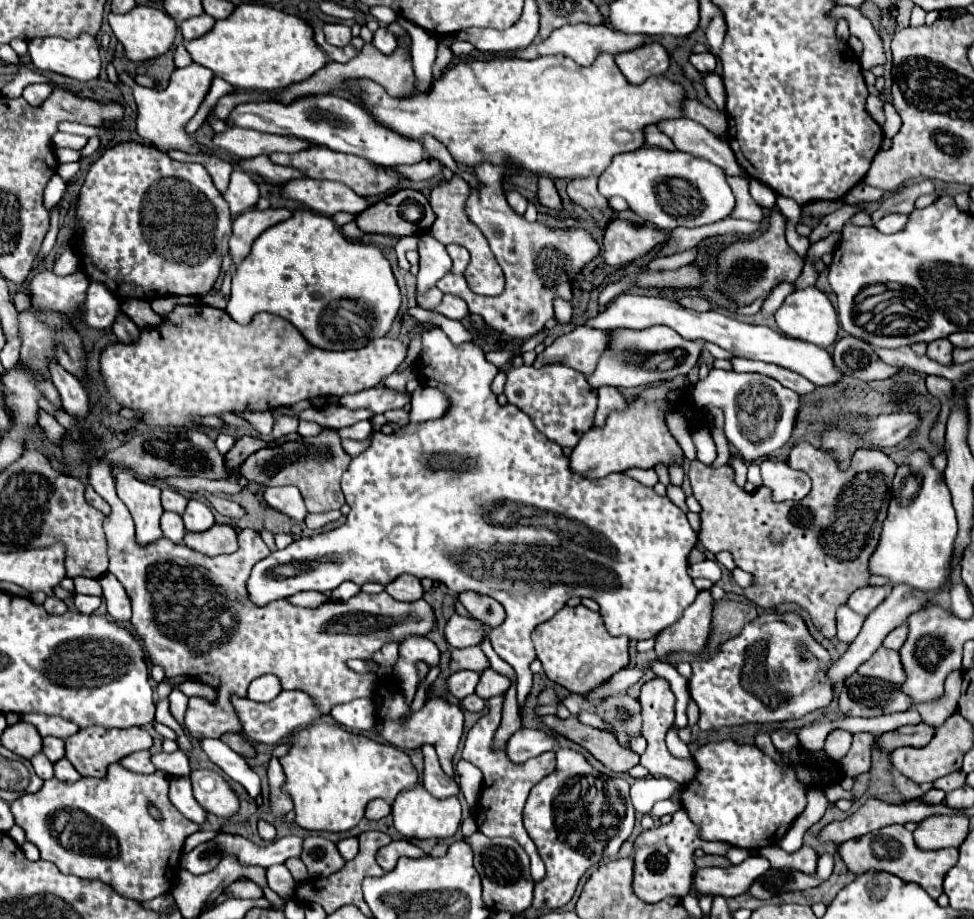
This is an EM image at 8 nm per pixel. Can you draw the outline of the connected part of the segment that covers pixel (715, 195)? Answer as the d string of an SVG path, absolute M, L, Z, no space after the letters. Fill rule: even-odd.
M640 148L634 152L622 152L616 154L612 158L612 164L602 172L600 176L600 184L598 190L604 198L612 198L612 196L622 196L628 204L630 210L634 214L638 214L644 222L650 222L654 226L658 226L660 230L674 230L674 228L696 228L696 226L704 226L704 224L712 224L718 220L724 220L732 214L734 210L734 194L726 182L724 172L710 164L704 162L704 158L698 158L694 154L688 152L666 152L660 148Z

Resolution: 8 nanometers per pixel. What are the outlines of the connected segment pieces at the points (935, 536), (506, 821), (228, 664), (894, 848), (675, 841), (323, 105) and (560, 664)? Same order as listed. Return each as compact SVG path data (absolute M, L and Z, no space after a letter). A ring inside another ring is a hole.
M914 450L908 454L906 462L898 466L898 472L896 472L896 478L894 478L894 498L890 502L890 508L888 508L888 518L884 522L884 528L882 528L882 538L880 538L880 544L876 548L876 552L870 556L870 572L872 574L880 574L880 576L886 576L892 580L892 584L908 584L916 590L922 590L922 592L928 592L928 590L940 590L948 576L950 576L950 558L952 558L952 548L954 548L954 538L956 538L956 512L954 512L954 506L952 506L952 500L950 500L950 490L944 482L944 474L938 472L934 466L932 466L932 458L926 450ZM910 472L918 472L920 476L920 490L918 494L912 498L910 504L902 506L898 502L898 492L902 490L904 486L904 478L910 474Z
M504 694L490 698L488 700L488 714L484 714L470 728L466 742L464 742L464 750L462 750L464 760L478 766L484 774L484 786L482 786L480 798L476 802L474 818L476 818L478 830L484 836L490 836L490 838L510 836L510 838L518 840L518 844L528 852L528 856L532 860L532 878L536 882L540 882L546 876L546 868L544 868L544 862L542 862L532 838L528 836L528 832L522 824L522 810L524 810L524 802L526 802L532 786L536 786L544 776L548 776L556 768L556 758L554 758L554 752L546 752L546 754L540 754L538 758L530 758L524 764L514 764L508 758L506 748L494 748L494 734L502 722L502 706L504 706Z
M86 430L86 432L80 434L78 442L82 444L84 452L88 454L88 456L86 456L86 462L90 464L90 472L88 472L90 486L92 486L92 488L110 504L110 508L112 508L112 512L110 512L110 514L106 516L106 520L104 520L104 532L106 532L108 554L110 554L110 570L108 570L108 572L112 572L112 574L120 580L120 584L126 588L126 592L128 592L128 596L130 596L130 600L132 600L132 620L130 620L130 622L132 622L132 630L134 630L136 638L142 640L142 644L144 644L144 648L146 648L146 652L148 652L152 664L158 664L158 666L164 668L166 678L184 674L184 676L188 676L188 678L194 678L194 680L200 680L200 682L204 682L204 684L212 686L212 688L218 692L216 704L206 702L206 700L202 700L202 698L190 698L188 710L186 710L186 714L184 714L184 724L186 724L186 728L188 728L188 732L190 732L192 738L196 738L196 740L202 740L202 738L220 738L220 736L226 734L226 732L236 732L236 730L240 730L240 722L238 722L238 718L236 718L236 714L234 714L232 704L228 702L228 698L230 698L232 692L238 694L238 696L246 696L246 690L248 690L250 682L252 682L254 678L258 678L258 676L264 676L264 674L274 674L274 676L280 680L282 690L302 690L302 692L310 694L310 698L312 698L314 704L318 706L320 714L328 714L330 708L332 708L334 704L352 702L352 700L356 700L356 698L372 698L372 696L374 696L374 690L376 690L378 678L376 678L376 676L370 676L370 674L356 674L356 672L352 672L352 670L346 666L346 660L348 660L348 658L372 658L372 654L374 654L376 650L380 650L386 642L396 642L396 644L400 644L406 636L426 636L426 634L434 628L434 610L432 610L432 606L430 606L426 600L398 602L398 600L394 600L394 598L392 598L390 594L386 594L386 592L380 592L380 594L366 594L366 592L360 592L360 594L356 594L354 598L350 598L348 602L332 602L332 600L328 600L328 602L324 602L320 608L312 608L312 610L310 610L310 608L292 606L288 600L276 600L276 602L270 602L270 604L264 606L264 608L254 606L254 604L250 602L248 594L246 594L246 578L250 576L252 566L254 566L258 560L262 560L262 558L266 558L266 556L270 554L270 548L264 544L264 540L260 538L260 534L258 534L256 530L242 530L242 532L238 534L238 544L240 544L238 550L232 552L232 554L218 554L218 556L204 556L204 554L200 554L200 552L196 552L196 550L190 550L190 548L184 546L184 544L174 544L174 542L170 542L168 538L160 538L158 542L152 542L150 546L138 546L138 542L134 542L134 522L132 522L132 518L130 518L130 512L128 512L126 506L120 502L120 498L116 496L116 490L114 490L112 466L110 466L108 460L102 458L102 452L96 452L96 450L98 450L98 444L100 444L100 436L94 434L92 430Z
M894 824L882 828L878 834L866 834L860 840L848 840L840 846L840 856L846 864L846 868L854 874L862 874L868 870L878 872L890 872L906 882L920 884L930 898L938 898L942 894L942 880L950 866L958 862L958 848L942 848L942 850L920 850L912 838L912 832L908 832L904 826Z
M684 810L672 816L670 824L642 832L634 844L634 892L644 902L660 902L668 896L684 898L692 890L694 876L694 850L700 848L706 854L726 854L730 848L724 842L704 842L698 838L698 826L688 818Z
M308 96L294 100L292 104L280 102L250 102L240 104L232 110L228 126L252 128L270 134L294 134L296 138L304 138L310 142L318 142L328 146L330 150L362 156L374 164L382 166L402 166L402 164L418 164L426 158L426 150L422 142L404 138L402 134L382 126L368 110L356 102L350 102L340 96Z
M564 606L558 610L548 622L540 624L532 632L532 642L542 662L546 676L564 686L570 692L588 694L594 688L608 682L616 672L624 670L630 662L628 656L628 638L624 636L610 636L600 614L588 610L586 606Z

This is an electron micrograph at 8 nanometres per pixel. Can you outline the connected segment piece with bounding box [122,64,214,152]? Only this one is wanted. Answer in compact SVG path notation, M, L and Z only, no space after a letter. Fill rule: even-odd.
M192 64L192 66L186 66L186 68L174 70L166 90L150 90L150 88L138 86L130 76L122 74L122 82L132 88L134 100L136 100L136 106L138 106L136 132L144 140L154 142L154 146L158 146L164 152L170 150L170 148L178 148L178 150L188 152L188 136L184 136L184 126L196 114L198 106L202 104L204 96L208 94L212 78L214 78L214 74L208 68Z

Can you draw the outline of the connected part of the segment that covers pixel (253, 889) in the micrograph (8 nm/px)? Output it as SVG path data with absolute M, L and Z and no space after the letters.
M248 880L234 882L230 888L224 890L224 894L230 896L230 898L242 898L242 900L246 900L246 898L262 898L264 896L262 888L258 884L254 884L254 882L248 882Z

